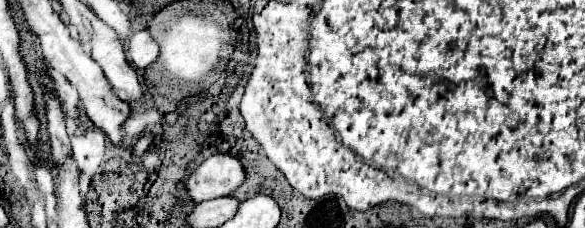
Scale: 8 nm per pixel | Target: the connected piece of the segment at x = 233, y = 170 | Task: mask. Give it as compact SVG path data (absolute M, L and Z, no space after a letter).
M211 155L185 181L185 191L191 201L207 201L225 197L241 185L241 163L231 155Z

